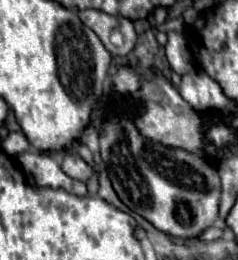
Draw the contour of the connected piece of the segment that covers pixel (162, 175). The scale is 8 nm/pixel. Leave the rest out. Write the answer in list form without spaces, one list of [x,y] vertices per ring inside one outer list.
[[[130,120],[104,124],[100,130],[100,154],[118,198],[132,212],[152,222],[156,230],[174,238],[192,240],[216,222],[220,176],[202,156],[142,138]]]

